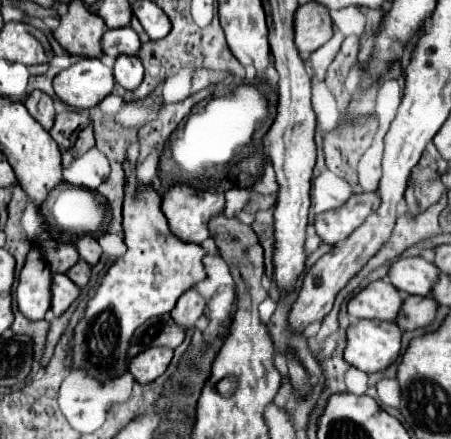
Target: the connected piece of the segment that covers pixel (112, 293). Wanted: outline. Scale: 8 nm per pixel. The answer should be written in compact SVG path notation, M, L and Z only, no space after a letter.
M125 184L123 228L127 254L111 264L97 294L87 302L85 318L75 328L73 366L91 372L97 382L117 378L127 370L127 348L135 328L153 316L171 312L187 288L207 278L203 266L207 250L173 236L159 206L161 198L153 186L137 186L131 194Z

